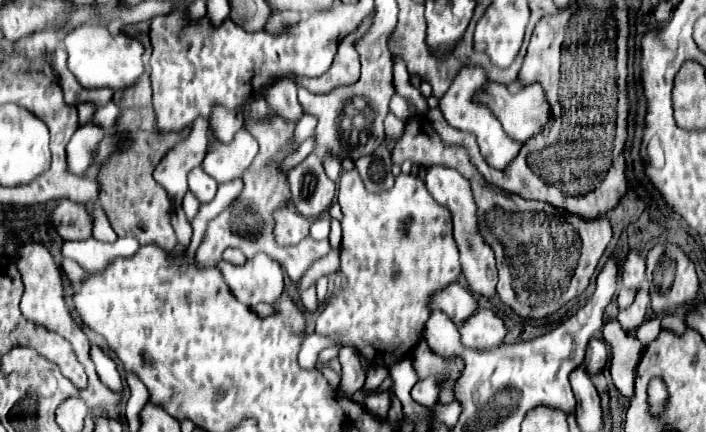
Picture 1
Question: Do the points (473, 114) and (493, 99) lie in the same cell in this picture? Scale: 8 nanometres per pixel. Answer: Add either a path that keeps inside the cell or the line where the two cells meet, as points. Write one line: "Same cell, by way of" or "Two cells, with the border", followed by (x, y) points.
Two cells, with the border (487, 83), (474, 93), (472, 101), (486, 106), (500, 122), (505, 134), (509, 138), (514, 139), (514, 141), (522, 143)

